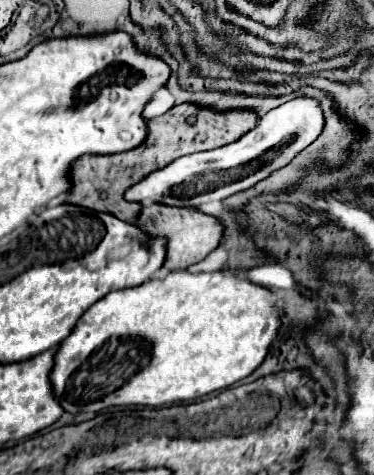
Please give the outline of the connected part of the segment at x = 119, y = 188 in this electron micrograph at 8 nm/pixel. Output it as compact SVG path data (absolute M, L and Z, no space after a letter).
M181 103L169 109L167 113L147 121L147 139L137 149L117 153L117 155L87 155L81 157L71 173L73 173L73 195L69 195L65 201L83 205L87 209L95 211L107 211L121 221L135 223L137 213L141 211L139 203L127 201L123 195L129 187L139 183L143 177L147 177L153 171L159 171L167 167L177 157L197 153L197 151L209 151L223 147L235 139L239 139L243 133L251 131L257 123L257 113L253 109L227 109L227 111L215 111L213 107L203 107L197 103Z

